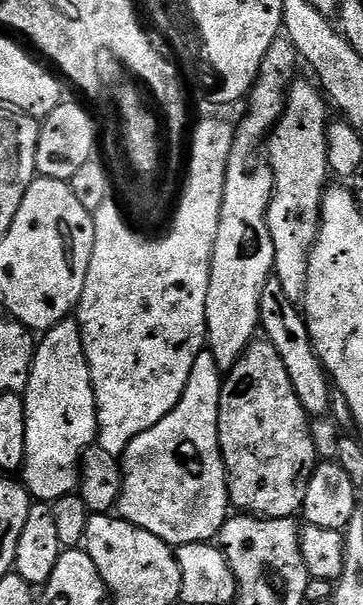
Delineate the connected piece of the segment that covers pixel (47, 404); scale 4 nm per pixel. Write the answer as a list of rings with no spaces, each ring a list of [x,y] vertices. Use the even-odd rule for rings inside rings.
[[[66,317],[54,324],[54,328],[43,331],[42,337],[36,343],[30,380],[22,392],[22,397],[26,408],[26,456],[22,467],[22,485],[35,501],[51,504],[62,496],[77,493],[80,484],[80,461],[96,442],[98,432],[98,408],[90,376],[90,364],[86,360],[80,325],[76,323],[75,317]]]

